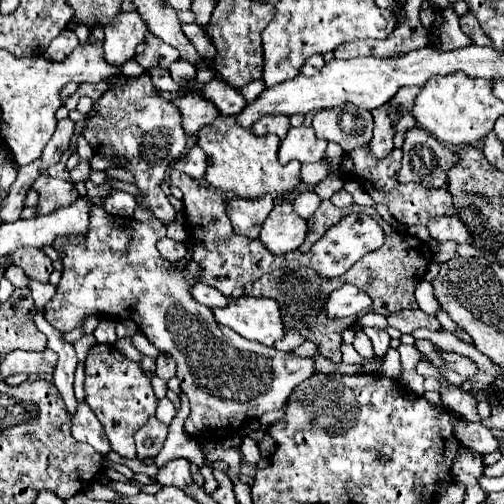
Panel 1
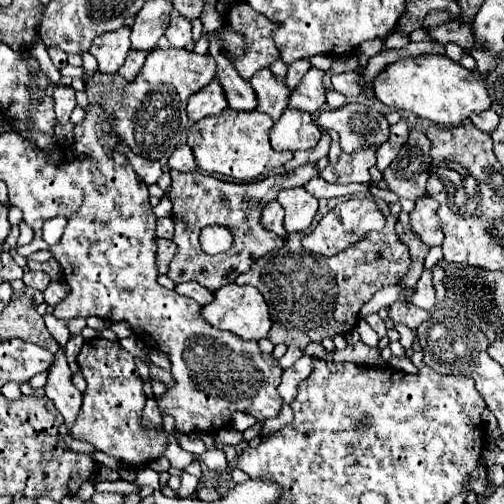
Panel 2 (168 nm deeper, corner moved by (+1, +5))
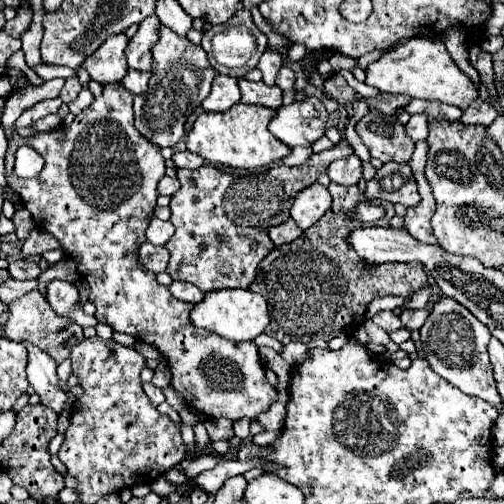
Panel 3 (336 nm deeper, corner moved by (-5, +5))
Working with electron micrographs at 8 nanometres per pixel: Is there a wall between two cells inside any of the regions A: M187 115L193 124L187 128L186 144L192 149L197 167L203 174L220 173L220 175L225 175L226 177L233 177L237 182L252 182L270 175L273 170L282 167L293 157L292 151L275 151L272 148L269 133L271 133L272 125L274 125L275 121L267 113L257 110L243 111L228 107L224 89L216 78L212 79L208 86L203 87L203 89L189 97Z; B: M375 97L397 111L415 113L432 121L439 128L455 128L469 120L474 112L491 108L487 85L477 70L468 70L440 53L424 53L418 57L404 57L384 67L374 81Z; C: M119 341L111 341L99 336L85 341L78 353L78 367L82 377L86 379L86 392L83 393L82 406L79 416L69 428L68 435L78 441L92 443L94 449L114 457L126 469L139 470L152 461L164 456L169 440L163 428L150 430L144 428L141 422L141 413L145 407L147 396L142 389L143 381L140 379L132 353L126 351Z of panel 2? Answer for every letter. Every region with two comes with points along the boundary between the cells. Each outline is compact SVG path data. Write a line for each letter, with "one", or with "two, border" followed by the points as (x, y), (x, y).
A: two, border (227, 107), (217, 114), (203, 116), (193, 122)
B: one
C: one

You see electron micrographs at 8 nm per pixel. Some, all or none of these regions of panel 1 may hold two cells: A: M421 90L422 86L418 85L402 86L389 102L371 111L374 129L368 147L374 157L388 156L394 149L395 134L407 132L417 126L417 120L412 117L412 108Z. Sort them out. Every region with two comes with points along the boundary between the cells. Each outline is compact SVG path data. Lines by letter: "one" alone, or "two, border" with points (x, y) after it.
A: one

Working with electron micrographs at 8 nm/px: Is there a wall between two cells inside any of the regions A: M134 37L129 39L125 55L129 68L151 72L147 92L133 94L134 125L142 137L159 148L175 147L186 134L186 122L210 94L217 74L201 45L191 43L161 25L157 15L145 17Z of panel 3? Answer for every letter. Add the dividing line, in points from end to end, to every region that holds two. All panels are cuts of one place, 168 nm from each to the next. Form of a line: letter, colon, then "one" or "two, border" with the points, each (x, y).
A: two, border (161, 25), (158, 30), (158, 39), (151, 49), (151, 71)

